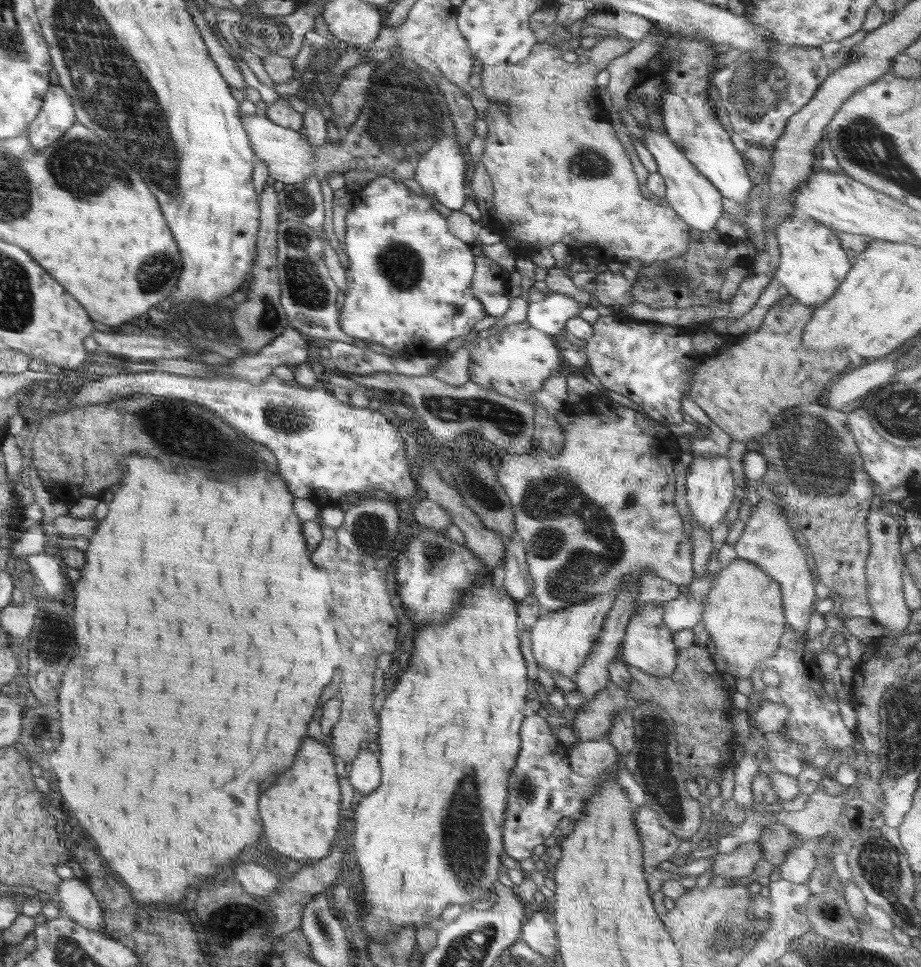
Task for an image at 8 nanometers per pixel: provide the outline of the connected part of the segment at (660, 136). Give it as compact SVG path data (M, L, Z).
M644 131L644 147L652 154L658 165L658 173L664 178L666 192L664 200L685 225L695 233L707 233L714 230L718 218L722 216L724 198L720 191L689 162L680 150L674 146L668 135L655 131Z

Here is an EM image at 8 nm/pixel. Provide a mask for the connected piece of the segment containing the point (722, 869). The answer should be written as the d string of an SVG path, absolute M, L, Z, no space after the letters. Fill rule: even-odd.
M754 841L739 844L736 850L730 854L722 854L716 858L716 862L710 865L710 872L714 876L726 876L734 878L735 881L742 881L743 877L751 877L755 865L764 858L764 851Z

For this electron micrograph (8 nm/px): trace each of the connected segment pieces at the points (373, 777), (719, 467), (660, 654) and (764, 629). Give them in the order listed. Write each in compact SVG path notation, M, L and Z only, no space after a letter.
M364 749L357 754L349 764L348 776L350 784L357 792L367 795L376 790L381 781L381 766L379 755L369 749Z
M724 455L715 459L704 457L693 457L693 460L686 473L687 504L695 521L710 534L711 531L721 522L729 509L730 502L734 495L734 478L730 469L730 463Z
M664 604L648 605L638 615L634 614L625 631L619 657L627 665L656 677L668 677L676 666L677 647L673 644L672 631L664 627Z
M743 559L730 563L712 578L701 620L726 667L735 670L739 678L748 677L755 666L772 657L781 644L786 630L782 590L759 565Z

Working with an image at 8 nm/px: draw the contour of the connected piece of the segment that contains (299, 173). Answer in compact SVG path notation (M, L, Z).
M398 54L390 57L388 61L380 62L377 69L372 73L370 89L364 101L362 101L359 119L349 128L345 129L345 136L342 141L324 142L322 147L310 147L310 141L298 131L278 126L265 116L245 115L244 127L251 138L252 147L255 148L255 156L258 163L265 162L269 176L274 180L280 180L284 184L294 184L306 177L316 177L321 183L329 179L330 174L336 172L345 174L349 170L364 169L374 170L380 176L410 183L415 176L415 168L418 161L436 142L442 137L455 137L456 129L448 111L448 105L434 81L434 75L430 74L423 67L418 66L411 58L402 59Z

